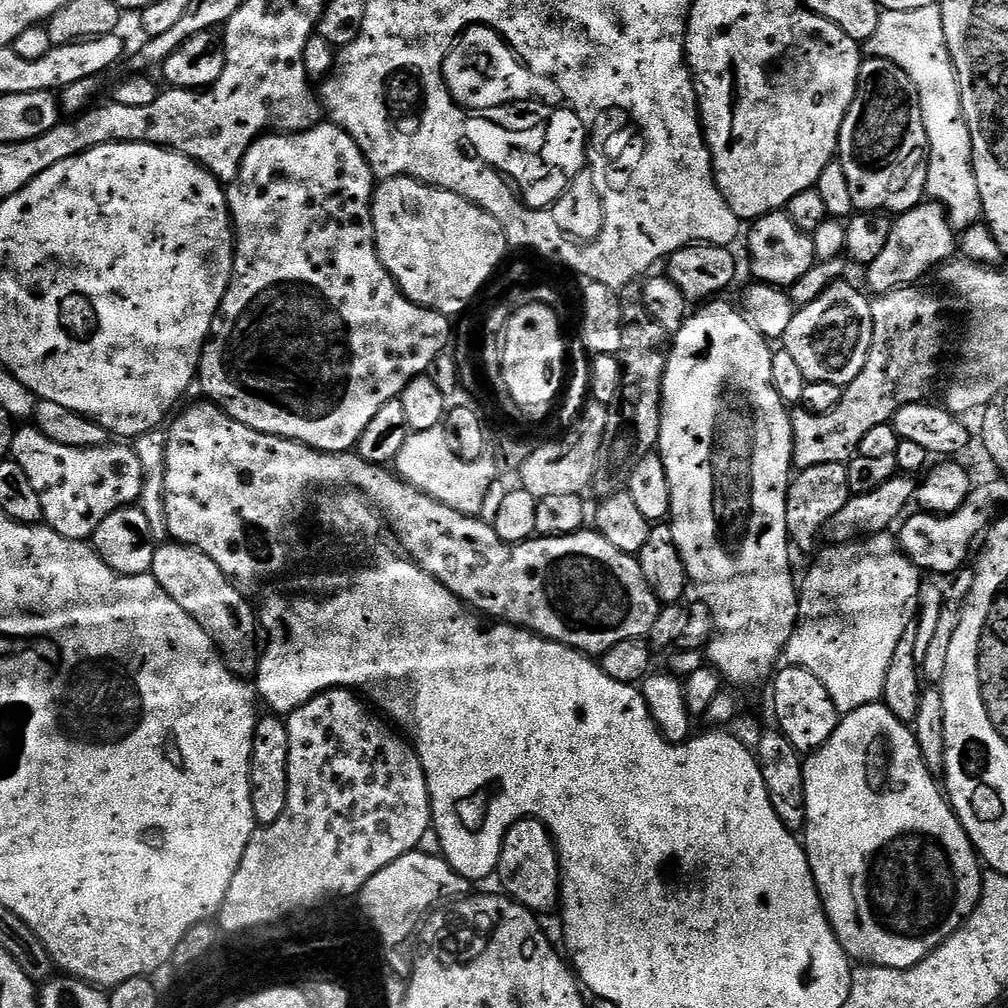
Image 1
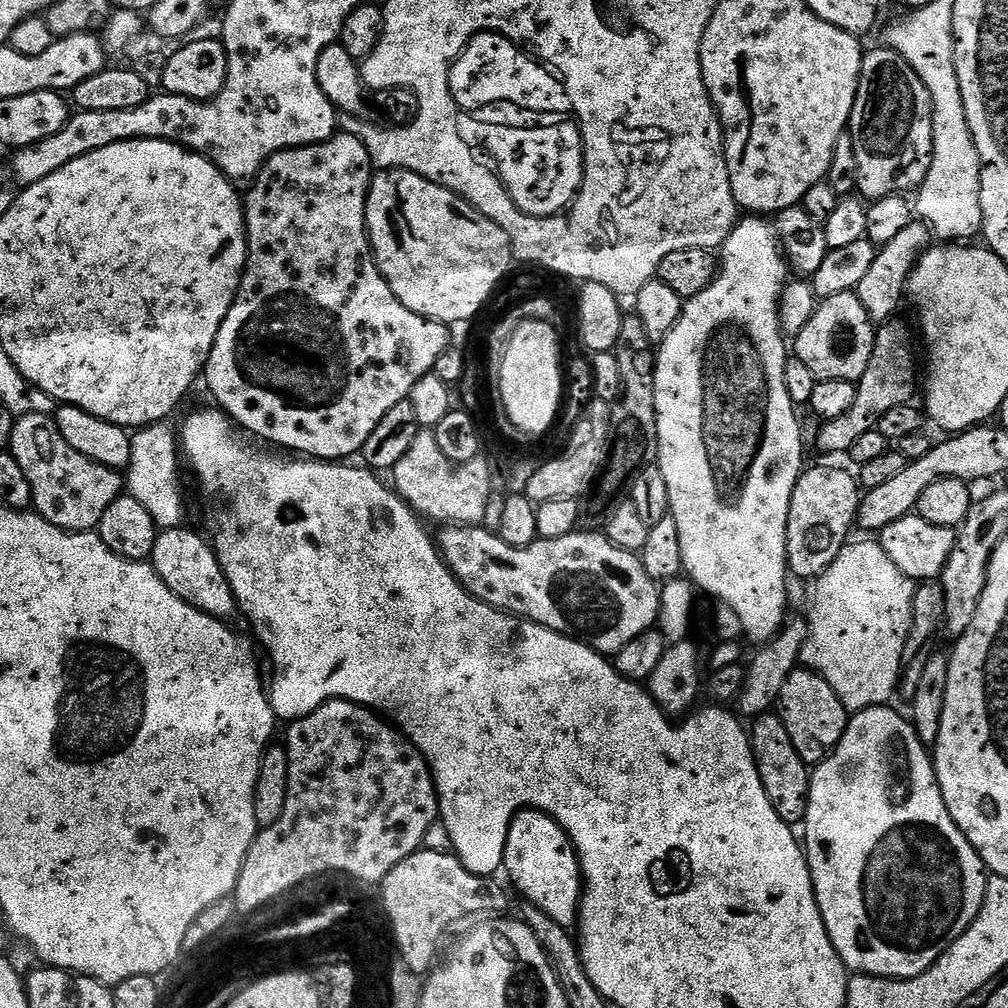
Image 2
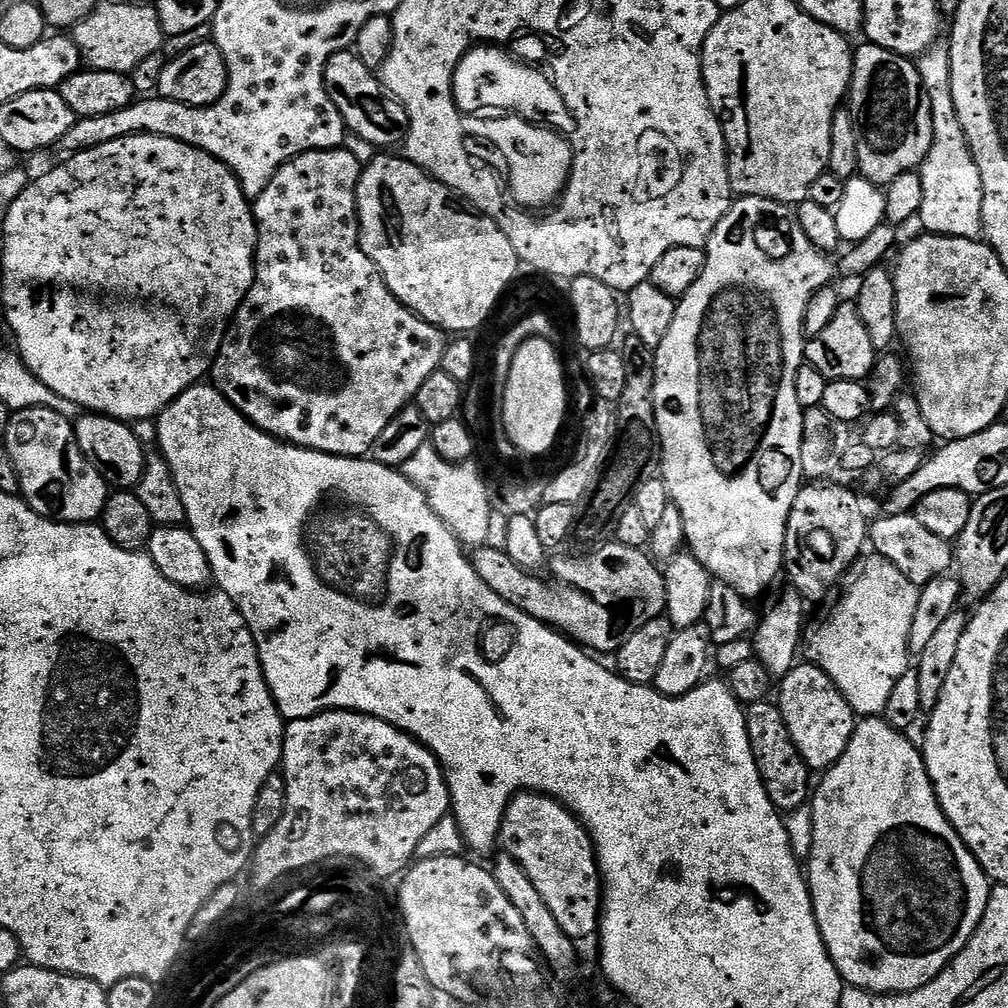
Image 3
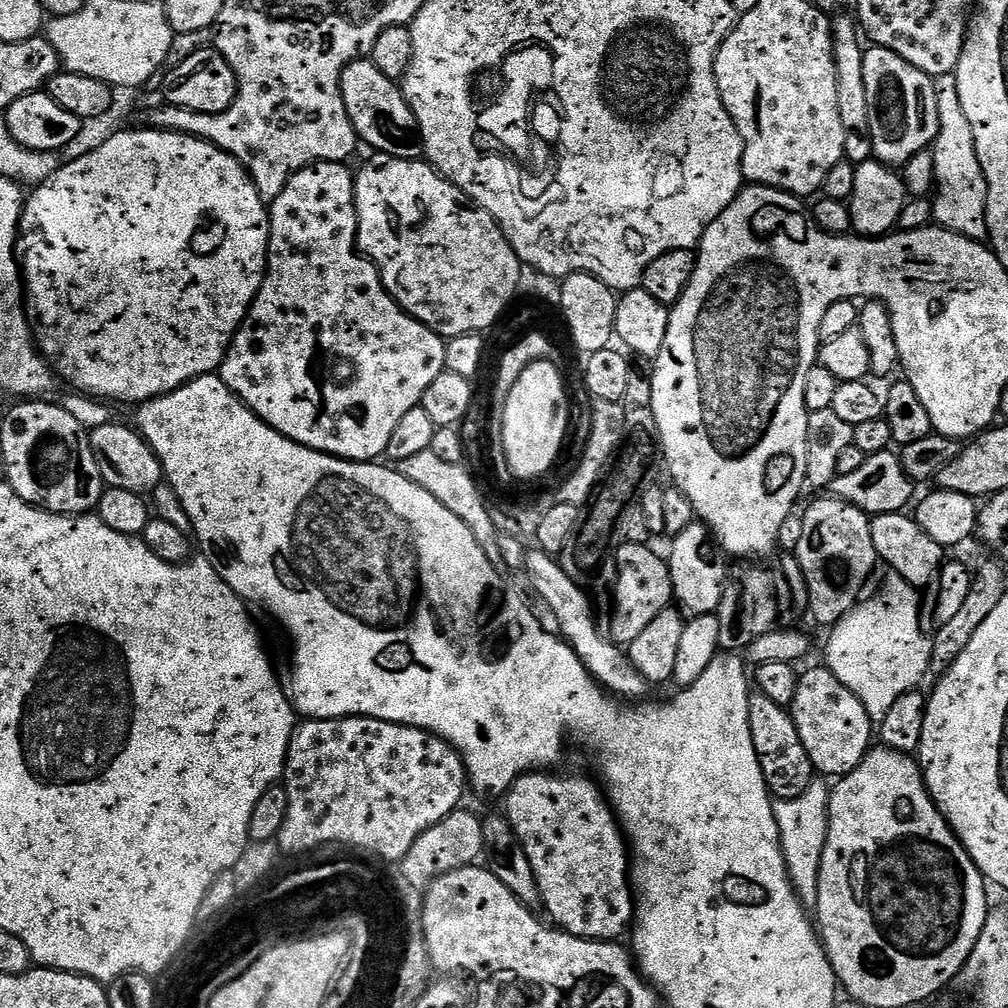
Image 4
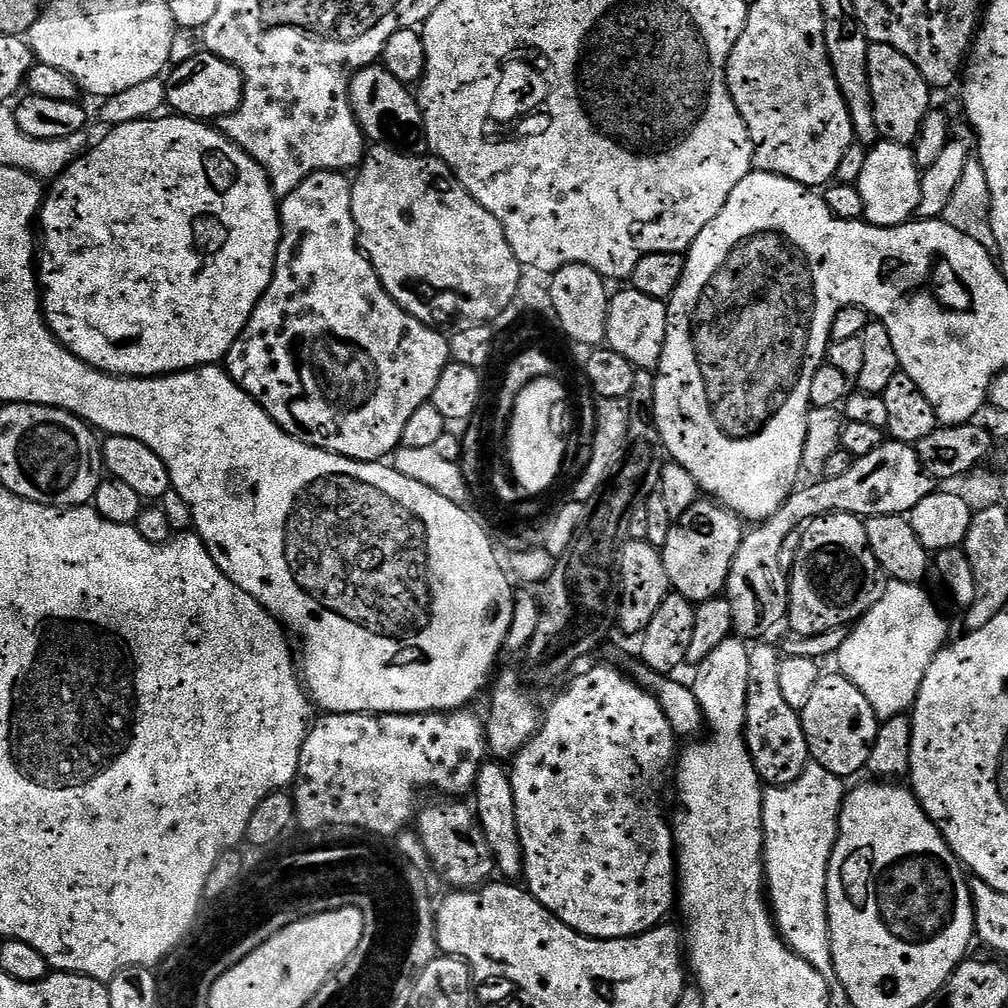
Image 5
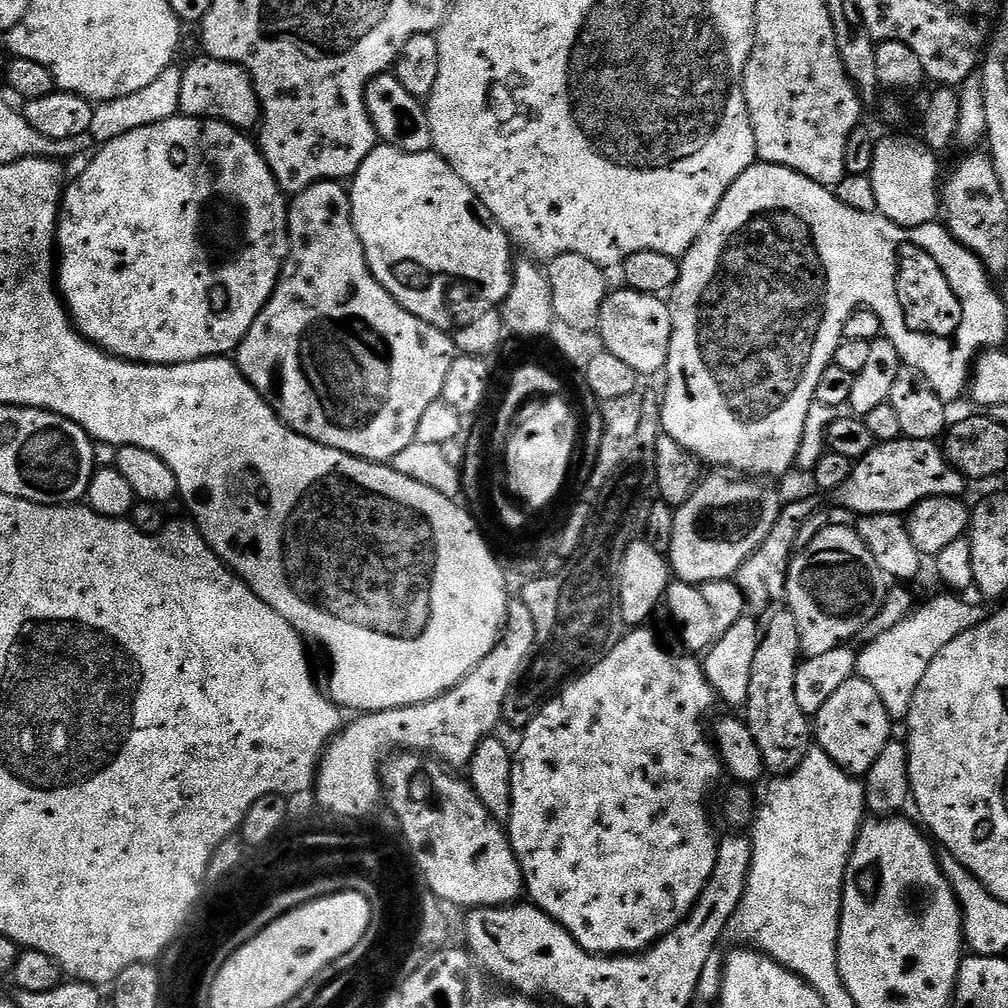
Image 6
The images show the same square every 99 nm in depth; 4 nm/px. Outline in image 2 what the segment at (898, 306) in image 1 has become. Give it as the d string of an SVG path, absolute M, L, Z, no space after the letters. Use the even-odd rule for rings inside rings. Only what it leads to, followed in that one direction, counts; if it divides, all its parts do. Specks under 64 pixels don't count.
M884 322L876 328L876 341L874 350L870 354L870 366L866 374L856 384L856 398L854 406L842 417L827 421L820 432L820 448L824 452L844 452L851 453L854 442L862 438L862 434L870 434L877 431L880 426L880 419L890 410L902 408L913 403L912 395L916 392L916 364L912 361L912 336L908 333L908 328L904 324L897 322Z

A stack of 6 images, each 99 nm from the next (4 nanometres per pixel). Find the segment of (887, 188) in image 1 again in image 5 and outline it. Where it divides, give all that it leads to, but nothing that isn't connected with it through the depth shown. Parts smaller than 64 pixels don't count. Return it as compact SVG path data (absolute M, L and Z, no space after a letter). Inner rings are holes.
M869 43L868 77L870 78L870 95L874 102L874 122L885 141L911 145L918 130L926 118L929 108L933 107L933 89L922 78L922 74L894 46Z

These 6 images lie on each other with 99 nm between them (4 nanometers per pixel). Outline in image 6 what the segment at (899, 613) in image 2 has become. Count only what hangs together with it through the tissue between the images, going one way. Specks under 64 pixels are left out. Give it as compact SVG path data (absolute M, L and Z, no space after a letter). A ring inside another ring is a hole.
M943 594L937 600L928 600L924 605L909 612L908 617L890 630L869 639L865 648L859 649L856 657L856 671L859 679L870 682L878 690L878 698L886 706L893 721L900 722L907 717L918 690L918 682L926 674L930 662L954 638L966 634L986 619L976 604L967 604L956 594Z

